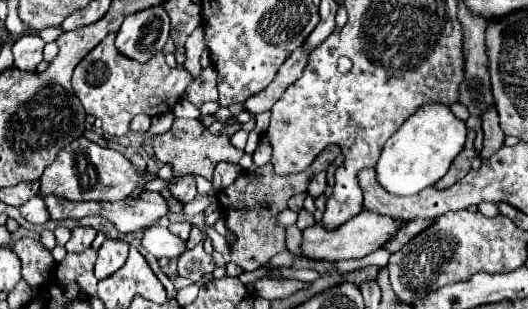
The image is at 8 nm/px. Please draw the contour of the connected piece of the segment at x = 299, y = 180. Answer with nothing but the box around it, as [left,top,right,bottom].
[217,150,337,270]

